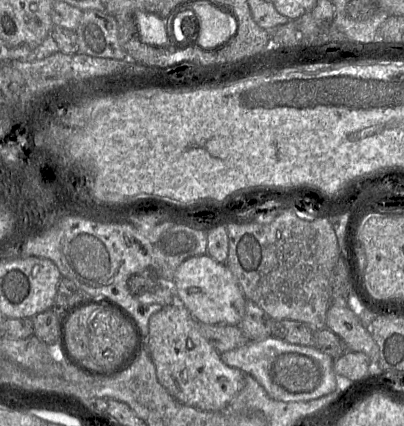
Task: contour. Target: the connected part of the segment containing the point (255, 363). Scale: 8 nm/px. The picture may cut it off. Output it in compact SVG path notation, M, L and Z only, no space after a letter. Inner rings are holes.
M274 336L248 341L239 348L221 353L220 356L226 365L253 376L267 394L278 401L309 401L327 395L337 387L334 359L331 356L315 347L291 344Z

